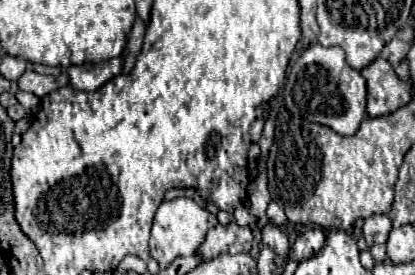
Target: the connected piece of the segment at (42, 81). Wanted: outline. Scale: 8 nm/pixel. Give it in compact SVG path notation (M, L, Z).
M27 69L27 71L19 77L17 85L19 85L21 91L29 91L29 93L35 93L37 97L45 97L47 93L57 91L57 89L69 85L69 77L67 77L65 71L63 71L59 77L51 77L51 75L39 75L39 73Z

